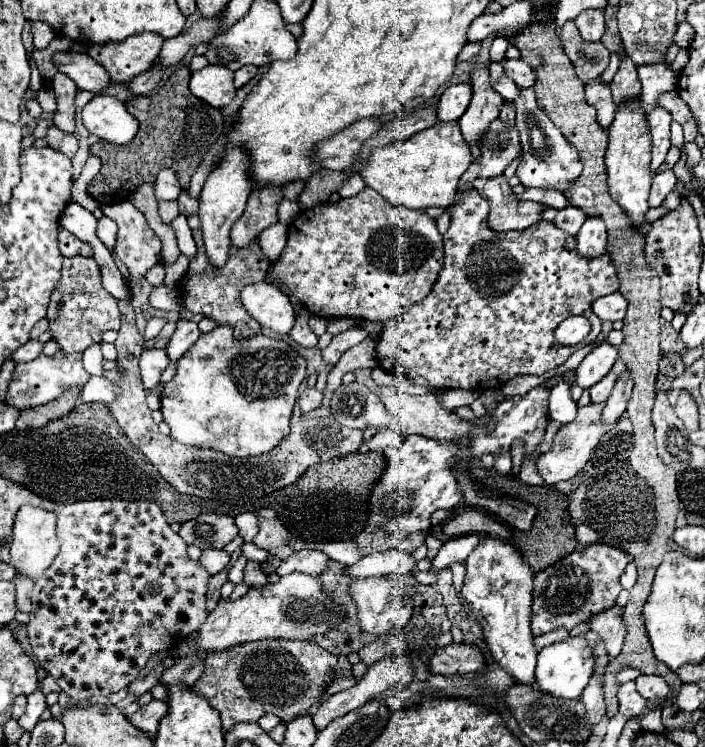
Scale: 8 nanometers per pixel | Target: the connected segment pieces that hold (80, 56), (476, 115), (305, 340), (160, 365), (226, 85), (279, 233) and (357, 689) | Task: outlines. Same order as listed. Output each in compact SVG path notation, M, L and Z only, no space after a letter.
M74 51L54 53L52 63L60 73L68 75L82 91L100 93L110 85L106 69L100 63L96 63L88 53L74 53Z
M488 63L486 65L476 65L470 73L470 85L472 85L472 101L466 109L466 113L460 117L460 129L466 139L478 141L482 137L482 131L498 117L500 107L504 105L504 99L492 89L488 81Z
M302 309L300 313L296 313L294 327L290 329L290 339L296 341L300 347L316 347L318 341L318 337L308 327L308 319L310 319L310 311Z
M144 349L140 357L140 371L142 371L142 383L148 391L156 389L160 383L162 371L168 367L170 359L164 349Z
M206 65L204 69L192 73L190 77L190 91L210 103L212 107L224 107L228 105L234 95L234 73L226 71L226 67L218 67L218 65Z
M274 223L268 229L264 229L258 239L260 239L260 247L268 255L268 259L276 261L286 245L286 225Z
M418 651L408 653L404 659L396 659L396 657L380 659L374 667L370 667L370 669L366 671L366 675L362 677L360 683L356 683L354 687L350 687L350 689L346 689L346 691L340 691L340 693L332 695L326 703L320 705L320 709L318 709L316 715L312 717L316 731L322 731L332 719L336 719L336 717L340 717L340 715L344 715L344 713L348 713L348 711L354 711L356 707L368 703L370 699L374 699L376 693L384 693L386 689L396 687L396 685L408 685L408 683L412 681L412 663L414 663L416 659L418 659Z

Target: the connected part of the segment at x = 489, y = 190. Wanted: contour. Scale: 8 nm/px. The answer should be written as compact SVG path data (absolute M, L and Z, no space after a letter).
M504 175L494 179L476 179L472 185L480 197L490 203L486 223L496 233L524 231L542 219L542 205L534 201L518 201Z

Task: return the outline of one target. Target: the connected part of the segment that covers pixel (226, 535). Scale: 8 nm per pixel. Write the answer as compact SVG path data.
M206 513L194 521L182 523L180 537L188 545L196 545L200 549L224 549L238 535L238 527L232 517Z

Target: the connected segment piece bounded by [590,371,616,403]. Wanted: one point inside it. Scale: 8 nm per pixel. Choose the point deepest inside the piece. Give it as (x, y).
(600, 391)

